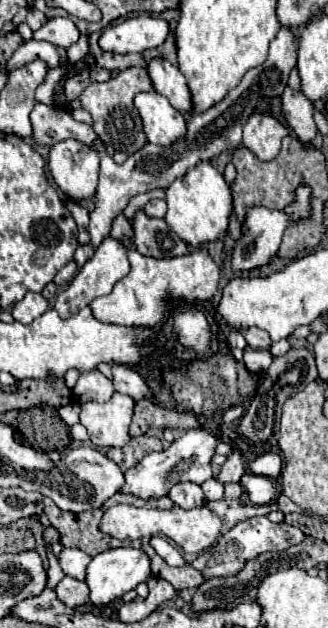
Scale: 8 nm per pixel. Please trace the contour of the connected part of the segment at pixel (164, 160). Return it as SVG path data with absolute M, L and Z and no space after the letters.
M282 27L278 31L276 39L270 43L270 53L268 53L266 61L262 63L262 71L260 71L260 67L248 71L242 77L242 81L220 103L216 103L214 107L210 107L204 113L194 115L194 119L188 119L186 143L184 143L184 139L172 147L158 147L158 145L146 143L140 151L132 153L122 165L118 165L104 151L102 141L98 141L96 151L100 155L100 181L98 181L98 189L94 195L96 205L90 213L90 227L88 227L92 247L98 247L110 235L112 221L116 219L116 215L120 211L126 209L130 197L134 197L138 193L152 191L152 189L164 189L166 185L170 185L170 181L182 177L182 173L186 173L186 169L190 169L198 161L216 159L222 151L238 147L242 143L242 125L250 117L250 113L254 111L258 99L280 95L286 89L288 75L296 67L296 63L298 63L296 37L290 27Z

